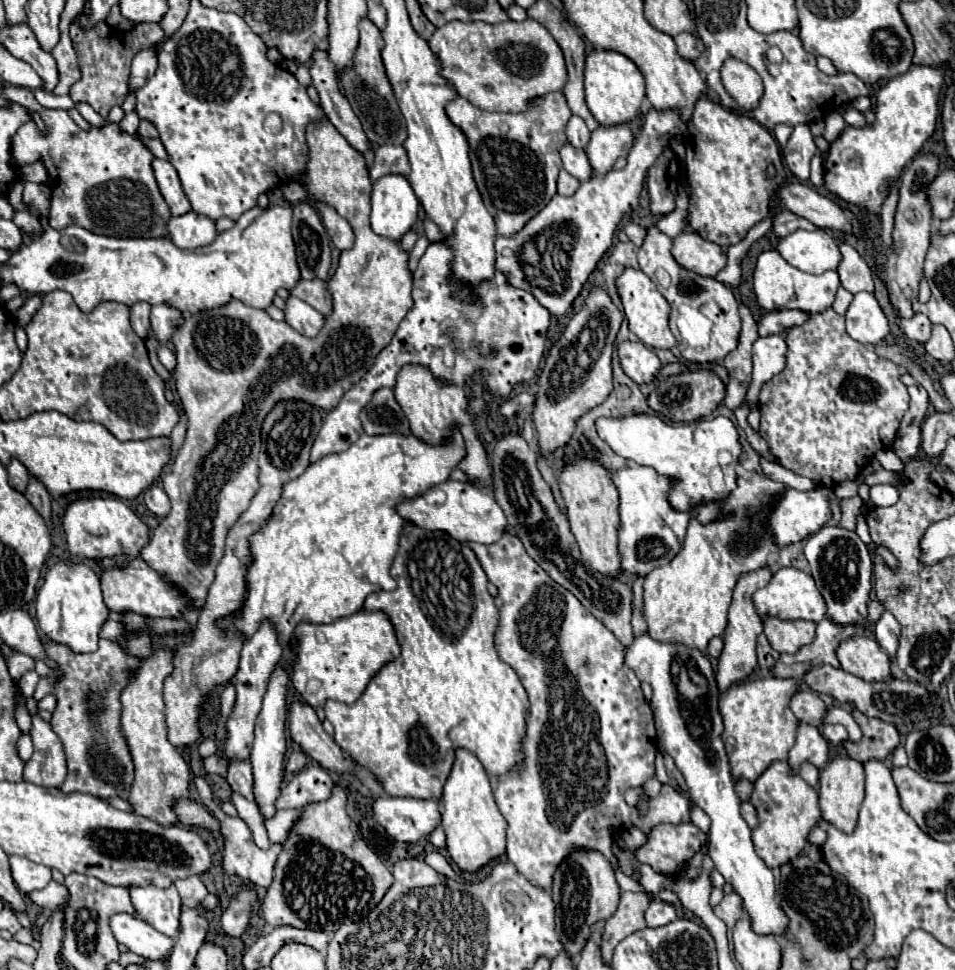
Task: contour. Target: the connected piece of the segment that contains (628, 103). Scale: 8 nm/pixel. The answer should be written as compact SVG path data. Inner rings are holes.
M596 49L586 57L584 91L586 91L586 105L602 127L624 125L632 123L640 115L640 105L644 99L644 77L628 57L616 51Z

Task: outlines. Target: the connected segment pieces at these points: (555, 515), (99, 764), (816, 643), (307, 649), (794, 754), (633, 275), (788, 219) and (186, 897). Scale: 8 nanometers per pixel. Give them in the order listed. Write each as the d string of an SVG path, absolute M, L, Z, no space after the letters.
M506 435L494 445L492 451L492 495L506 513L508 529L522 543L526 553L564 589L574 593L578 601L600 621L604 623L624 645L632 645L634 633L630 625L632 615L632 589L618 581L606 579L598 571L590 569L582 559L578 543L570 531L568 517L560 511L554 501L550 485L542 479L536 467L538 455L528 447L520 435Z
M100 639L100 647L96 653L72 653L66 645L58 645L52 641L44 641L44 649L46 649L48 657L54 659L56 663L60 663L60 669L64 671L62 677L56 677L54 673L50 673L50 677L42 679L37 688L37 702L51 693L58 697L58 705L56 705L50 725L52 725L54 733L60 737L66 757L68 757L68 777L60 789L64 793L74 793L74 791L90 793L90 795L102 797L102 799L108 799L108 797L128 799L130 787L134 781L134 765L132 765L128 745L120 733L120 693L128 681L126 669L138 667L142 663L142 659L126 655L116 641L102 641L102 639Z
M828 619L820 621L816 625L816 637L810 645L802 647L794 655L780 655L780 659L774 663L770 673L778 679L802 679L812 667L820 665L832 665L840 667L836 649L842 641L846 641L852 635L862 633L864 629L858 625L834 625Z
M358 611L326 625L302 623L294 631L294 641L292 683L312 707L322 707L326 699L354 703L378 669L400 655L394 627L380 611Z
M800 723L796 745L790 749L790 755L788 755L790 775L798 775L800 765L804 761L812 763L818 769L824 769L826 763L830 761L830 747L828 747L828 741L822 737L820 729Z
M626 269L624 275L616 281L626 319L630 323L630 331L640 339L640 343L654 347L654 349L672 349L676 345L674 335L668 329L668 315L670 315L670 305L662 297L662 293L656 289L652 279L642 273L640 269Z
M782 209L782 211L774 217L772 233L774 233L778 239L782 239L782 237L794 233L794 231L800 229L800 227L806 229L806 231L814 231L814 229L818 229L814 223L810 223L810 221L798 217L798 215L794 215L794 213L788 211L788 209Z
M186 877L182 881L174 881L174 885L186 907L196 907L208 895L208 889L198 877Z

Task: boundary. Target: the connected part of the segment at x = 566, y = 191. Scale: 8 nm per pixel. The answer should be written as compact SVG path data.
M564 169L560 171L560 175L558 175L558 193L560 195L572 195L578 189L578 185L580 185L578 179L570 177L570 173L566 173Z

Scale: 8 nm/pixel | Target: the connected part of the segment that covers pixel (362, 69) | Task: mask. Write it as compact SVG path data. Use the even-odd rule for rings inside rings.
M368 17L360 21L358 29L360 29L360 43L354 51L354 59L352 59L354 63L352 67L342 69L342 75L340 75L344 95L350 101L372 145L402 145L406 139L406 121L398 109L398 101L394 97L394 91L390 87L390 81L382 65L380 51L384 41L382 41L380 29Z

